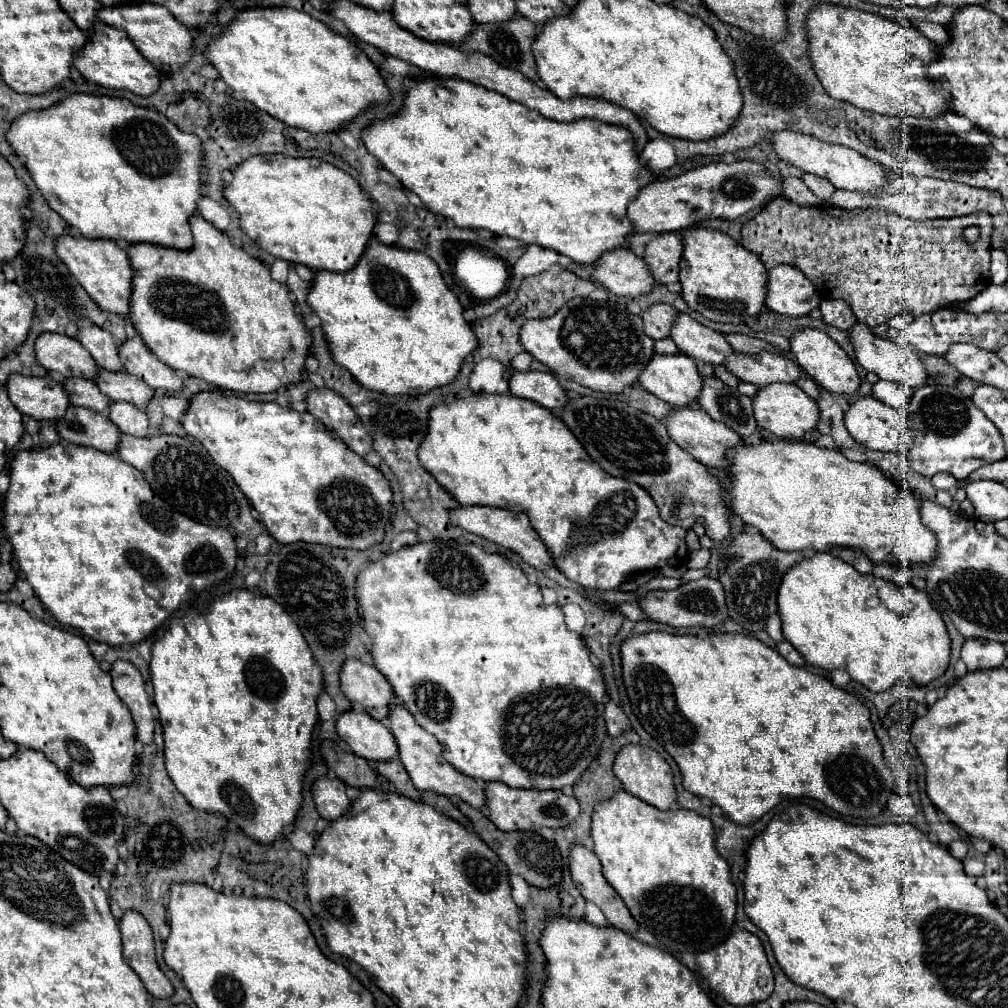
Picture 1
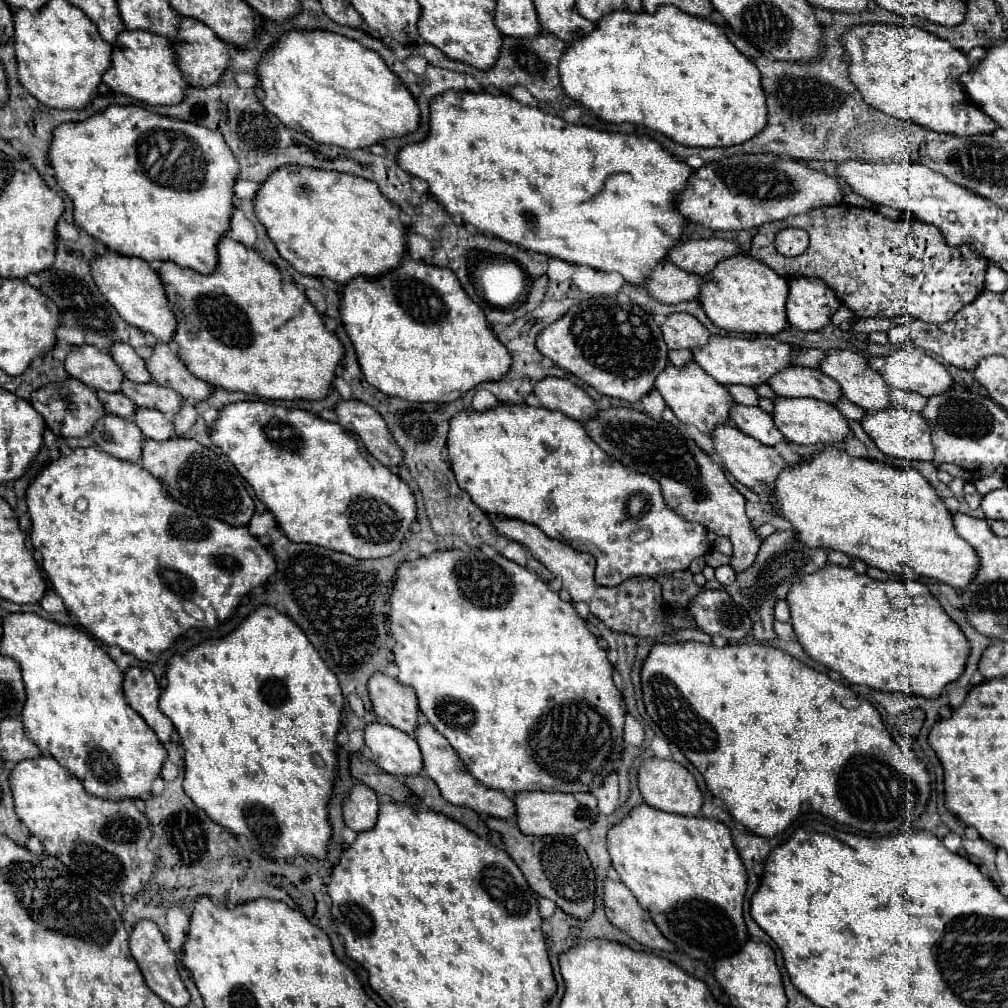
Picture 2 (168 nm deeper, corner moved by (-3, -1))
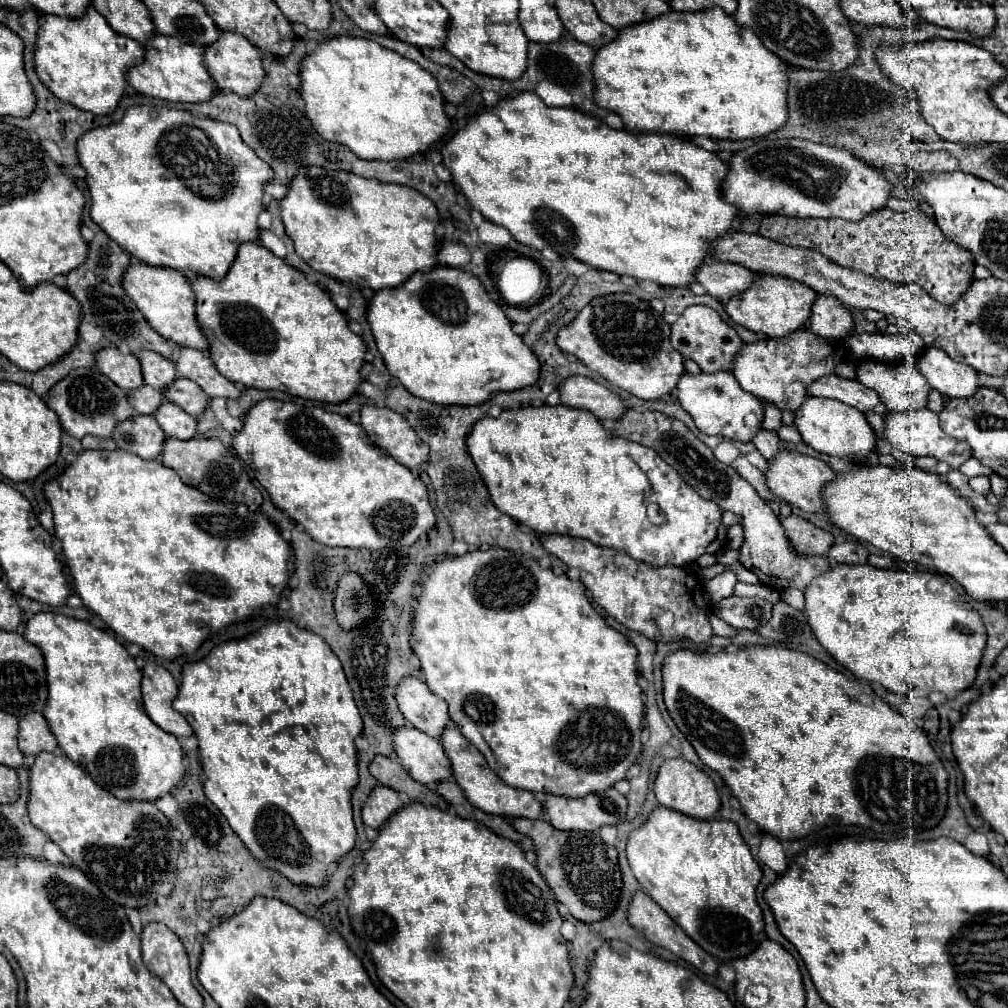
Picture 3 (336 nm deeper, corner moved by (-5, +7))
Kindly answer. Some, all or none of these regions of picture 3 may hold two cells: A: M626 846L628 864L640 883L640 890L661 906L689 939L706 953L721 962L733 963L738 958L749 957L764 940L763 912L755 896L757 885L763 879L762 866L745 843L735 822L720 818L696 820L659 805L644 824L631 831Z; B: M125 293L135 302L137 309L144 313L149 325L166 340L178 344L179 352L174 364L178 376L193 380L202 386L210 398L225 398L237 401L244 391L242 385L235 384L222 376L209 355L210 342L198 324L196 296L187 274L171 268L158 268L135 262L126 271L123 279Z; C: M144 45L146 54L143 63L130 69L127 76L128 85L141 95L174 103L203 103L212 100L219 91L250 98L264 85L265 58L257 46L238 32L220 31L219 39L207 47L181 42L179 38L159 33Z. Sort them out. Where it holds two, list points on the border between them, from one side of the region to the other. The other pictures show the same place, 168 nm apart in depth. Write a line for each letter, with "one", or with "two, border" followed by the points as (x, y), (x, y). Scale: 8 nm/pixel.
A: one
B: two, border (180, 347), (195, 347), (208, 352)
C: two, border (206, 47), (203, 52), (204, 65), (219, 90)

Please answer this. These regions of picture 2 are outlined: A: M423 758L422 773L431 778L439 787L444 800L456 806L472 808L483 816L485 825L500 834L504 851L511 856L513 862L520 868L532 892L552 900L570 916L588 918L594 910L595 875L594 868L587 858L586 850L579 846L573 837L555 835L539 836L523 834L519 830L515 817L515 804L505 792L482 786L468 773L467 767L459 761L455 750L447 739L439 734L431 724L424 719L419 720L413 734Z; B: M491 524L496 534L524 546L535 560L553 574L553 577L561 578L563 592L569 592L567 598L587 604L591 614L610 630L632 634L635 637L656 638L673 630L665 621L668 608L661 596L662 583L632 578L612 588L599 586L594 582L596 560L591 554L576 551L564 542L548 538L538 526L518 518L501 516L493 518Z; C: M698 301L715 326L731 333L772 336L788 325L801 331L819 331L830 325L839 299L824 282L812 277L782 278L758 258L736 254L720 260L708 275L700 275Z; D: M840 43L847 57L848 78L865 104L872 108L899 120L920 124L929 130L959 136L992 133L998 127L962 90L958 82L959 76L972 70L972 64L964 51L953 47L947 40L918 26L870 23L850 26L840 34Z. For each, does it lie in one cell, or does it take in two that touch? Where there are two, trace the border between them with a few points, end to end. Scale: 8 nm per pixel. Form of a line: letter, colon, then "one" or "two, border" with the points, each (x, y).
A: two, border (483, 816), (498, 817), (513, 819)
B: one
C: two, border (788, 279), (784, 305), (788, 324)
D: one

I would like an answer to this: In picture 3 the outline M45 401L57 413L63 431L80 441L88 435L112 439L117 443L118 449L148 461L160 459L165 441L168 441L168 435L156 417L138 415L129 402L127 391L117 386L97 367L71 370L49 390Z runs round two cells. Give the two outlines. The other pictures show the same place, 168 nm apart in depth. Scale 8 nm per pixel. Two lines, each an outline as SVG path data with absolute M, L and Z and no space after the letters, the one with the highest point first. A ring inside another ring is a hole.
M97 367L71 370L49 390L45 401L57 413L63 431L80 441L88 435L112 439L117 424L137 415L129 402L127 391L117 386Z
M137 414L117 424L112 440L117 443L118 449L151 461L160 459L168 435L154 415Z

